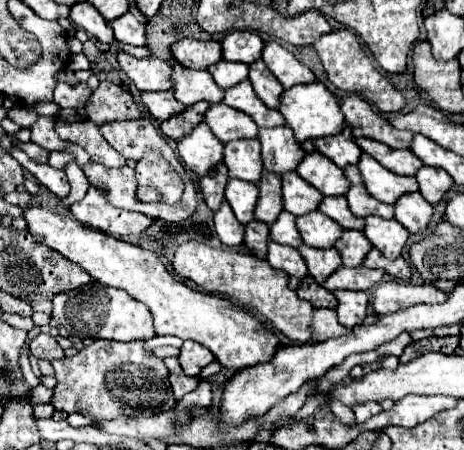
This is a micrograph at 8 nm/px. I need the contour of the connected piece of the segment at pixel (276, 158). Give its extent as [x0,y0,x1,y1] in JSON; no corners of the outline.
[257,126,305,174]

